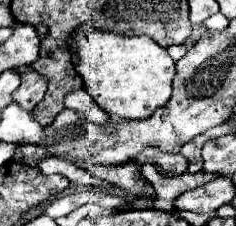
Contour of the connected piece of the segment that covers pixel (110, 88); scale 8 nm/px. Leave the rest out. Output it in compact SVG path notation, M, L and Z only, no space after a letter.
M82 28L76 32L74 40L78 46L76 72L82 76L84 88L94 96L94 100L104 112L116 118L124 118L124 120L140 120L154 114L154 110L162 108L162 104L166 104L166 100L170 98L172 78L176 70L174 60L170 58L168 50L158 46L150 36L122 36L114 32L102 32L96 28Z

